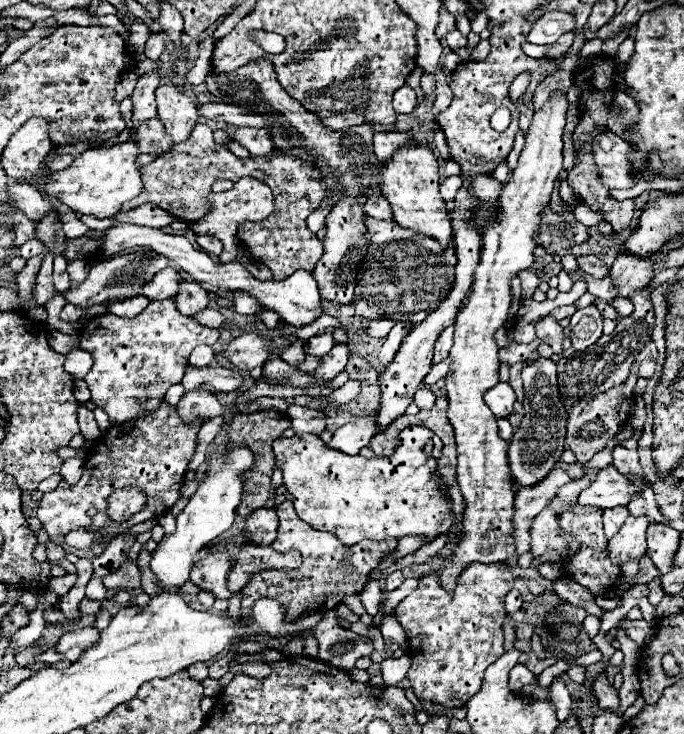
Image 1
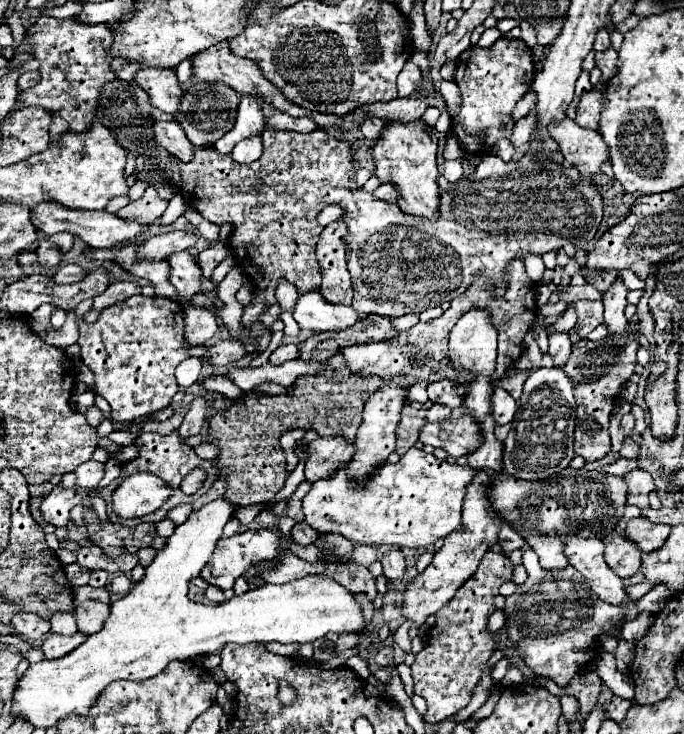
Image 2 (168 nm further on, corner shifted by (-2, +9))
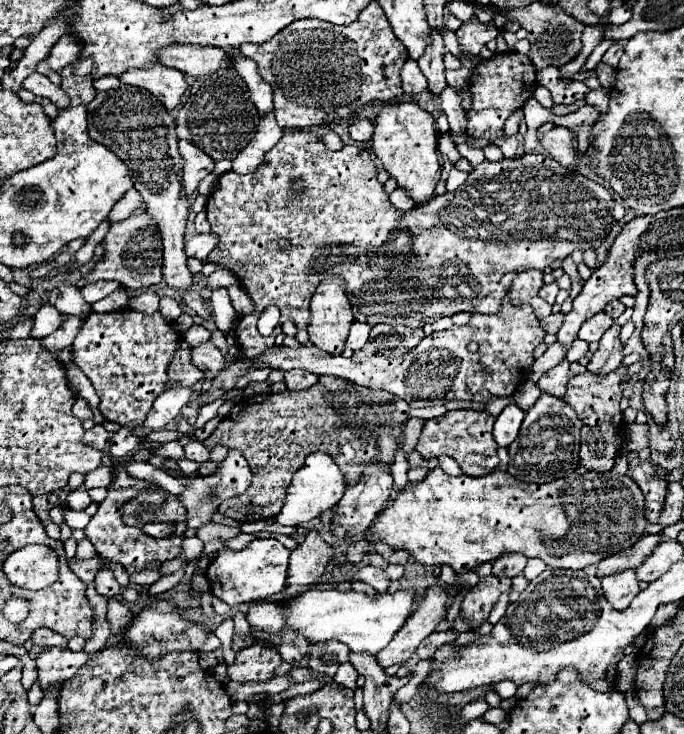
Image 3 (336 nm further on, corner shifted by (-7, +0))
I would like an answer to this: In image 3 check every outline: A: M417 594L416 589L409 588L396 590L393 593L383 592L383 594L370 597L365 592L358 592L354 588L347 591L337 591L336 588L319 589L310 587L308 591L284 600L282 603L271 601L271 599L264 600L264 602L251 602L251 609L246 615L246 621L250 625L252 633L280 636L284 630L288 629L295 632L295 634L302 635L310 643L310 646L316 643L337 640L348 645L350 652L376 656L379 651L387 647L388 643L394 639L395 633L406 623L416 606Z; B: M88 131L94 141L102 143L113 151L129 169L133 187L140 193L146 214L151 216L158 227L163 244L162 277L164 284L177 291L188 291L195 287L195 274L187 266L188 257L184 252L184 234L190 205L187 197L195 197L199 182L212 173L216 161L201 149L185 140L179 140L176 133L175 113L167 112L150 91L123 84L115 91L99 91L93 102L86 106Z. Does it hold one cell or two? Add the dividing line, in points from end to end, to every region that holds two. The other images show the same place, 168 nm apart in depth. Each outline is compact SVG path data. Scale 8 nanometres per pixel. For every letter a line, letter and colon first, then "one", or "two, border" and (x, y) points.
A: one
B: two, border (180, 140), (177, 143), (177, 150), (183, 162), (181, 178), (186, 197)

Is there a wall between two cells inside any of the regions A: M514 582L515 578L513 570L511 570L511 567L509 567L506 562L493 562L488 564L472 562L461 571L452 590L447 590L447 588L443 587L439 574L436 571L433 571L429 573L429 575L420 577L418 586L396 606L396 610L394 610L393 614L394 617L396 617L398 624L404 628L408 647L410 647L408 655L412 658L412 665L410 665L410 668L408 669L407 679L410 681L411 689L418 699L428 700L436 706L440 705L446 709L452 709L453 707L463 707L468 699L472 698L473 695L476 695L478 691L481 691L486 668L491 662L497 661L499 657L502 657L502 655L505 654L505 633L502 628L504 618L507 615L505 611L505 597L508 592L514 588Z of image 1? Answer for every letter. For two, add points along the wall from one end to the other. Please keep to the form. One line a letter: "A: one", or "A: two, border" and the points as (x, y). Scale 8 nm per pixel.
A: one

